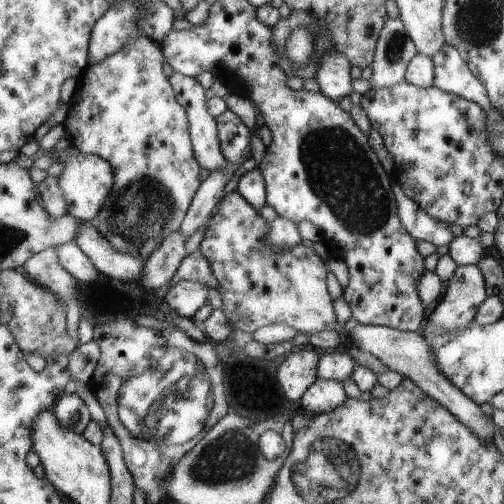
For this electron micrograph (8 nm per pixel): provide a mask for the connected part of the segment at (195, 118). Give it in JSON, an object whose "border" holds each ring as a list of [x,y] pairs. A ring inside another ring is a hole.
{"border":[[[173,71],[170,83],[174,86],[176,100],[186,109],[190,143],[194,156],[203,168],[217,171],[226,166],[218,140],[217,122],[207,112],[205,90],[195,77],[186,77]]]}

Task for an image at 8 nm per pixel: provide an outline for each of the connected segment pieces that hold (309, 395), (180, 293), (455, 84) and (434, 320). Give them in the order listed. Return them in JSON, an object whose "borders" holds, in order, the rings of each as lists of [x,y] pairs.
{"borders":[[[[316,378],[299,400],[307,416],[333,411],[347,400],[341,381]]],[[[180,281],[170,288],[166,303],[182,317],[192,319],[198,308],[207,304],[207,292],[211,288],[197,281]]],[[[444,42],[442,47],[432,54],[431,60],[434,72],[433,87],[475,101],[492,114],[492,106],[488,101],[485,85],[467,68],[466,61],[458,49]]],[[[475,264],[457,265],[451,277],[446,280],[446,290],[441,299],[428,315],[428,323],[444,329],[455,330],[467,328],[473,323],[478,306],[485,300],[485,282]]]]}

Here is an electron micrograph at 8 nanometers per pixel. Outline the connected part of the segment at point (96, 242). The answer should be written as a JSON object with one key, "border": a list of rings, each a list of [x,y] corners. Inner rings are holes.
{"border":[[[91,220],[78,222],[78,231],[73,242],[89,258],[96,270],[105,276],[125,282],[138,282],[142,275],[144,261],[137,256],[115,250],[98,233]]]}

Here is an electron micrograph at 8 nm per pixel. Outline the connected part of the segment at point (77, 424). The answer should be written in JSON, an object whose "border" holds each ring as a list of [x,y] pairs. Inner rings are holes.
{"border":[[[75,391],[69,394],[63,393],[52,410],[62,427],[76,433],[82,433],[86,424],[91,420],[85,402]]]}

